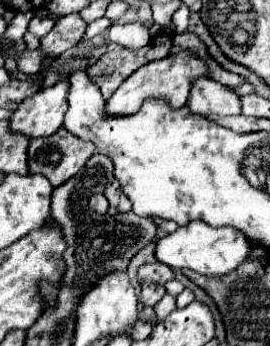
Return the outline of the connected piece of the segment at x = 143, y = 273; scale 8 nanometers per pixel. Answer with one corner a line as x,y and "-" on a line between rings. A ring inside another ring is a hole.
147,263
147,265
139,267
137,279
139,279
139,283
153,281
153,283
161,283
163,285
163,283
175,279
175,275
173,275
173,269
163,265
163,263

